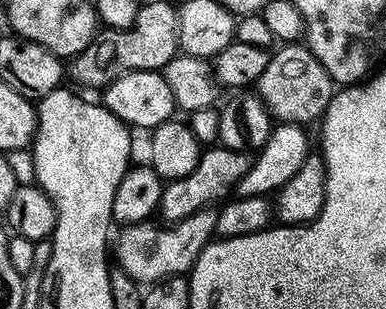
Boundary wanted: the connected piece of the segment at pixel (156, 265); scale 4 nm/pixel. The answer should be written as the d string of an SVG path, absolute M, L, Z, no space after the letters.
M205 208L203 210L199 210L198 212L194 212L190 216L186 216L181 220L181 222L177 222L175 224L159 224L160 226L155 226L155 221L149 220L146 222L137 222L133 226L124 226L123 229L121 229L120 239L115 239L114 242L114 258L116 261L116 258L118 261L119 269L124 270L127 272L129 276L133 278L135 282L139 282L141 284L155 284L163 279L170 278L173 276L184 276L189 273L192 269L192 265L198 260L198 256L201 252L204 251L205 246L208 245L209 242L213 241L214 235L216 234L216 216L217 211L212 208Z

